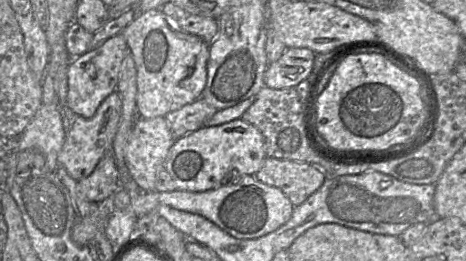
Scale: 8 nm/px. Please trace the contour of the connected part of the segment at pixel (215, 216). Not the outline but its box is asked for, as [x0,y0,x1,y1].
[129,175,294,239]

